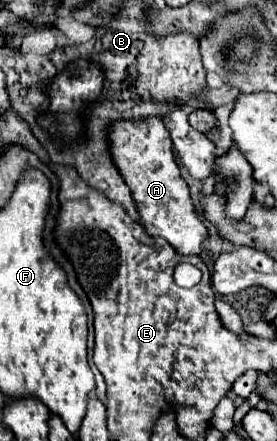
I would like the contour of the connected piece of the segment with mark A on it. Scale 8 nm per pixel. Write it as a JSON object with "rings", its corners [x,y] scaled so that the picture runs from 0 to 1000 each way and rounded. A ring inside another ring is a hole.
{"rings":[[[578,265],[520,274],[419,274],[397,293],[404,356],[448,410],[477,429],[498,488],[520,519],[549,537],[592,537],[657,578],[729,578],[744,569],[751,519],[722,497],[686,429],[650,397],[650,379],[621,347],[621,315]]]}

